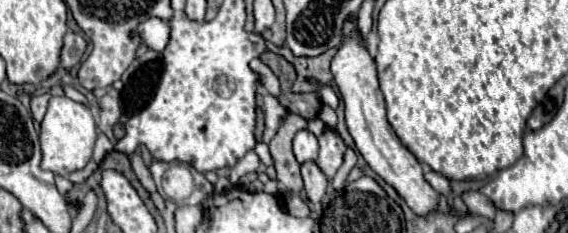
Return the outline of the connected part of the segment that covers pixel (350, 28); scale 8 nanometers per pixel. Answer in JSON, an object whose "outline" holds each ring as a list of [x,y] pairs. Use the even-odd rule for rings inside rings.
{"outline":[[[357,18],[345,20],[343,26],[343,42],[341,48],[337,50],[333,62],[331,62],[331,72],[335,78],[335,84],[341,92],[343,104],[345,104],[345,120],[347,120],[347,130],[355,140],[357,150],[365,158],[365,162],[373,168],[377,176],[381,176],[389,186],[395,188],[395,192],[407,202],[407,206],[417,214],[417,216],[431,216],[437,206],[439,206],[439,194],[429,186],[425,180],[423,166],[415,160],[415,156],[399,142],[395,136],[391,124],[387,122],[385,116],[385,98],[379,90],[379,78],[377,78],[377,66],[373,56],[369,54],[367,46],[363,44],[363,38],[357,28]]]}

